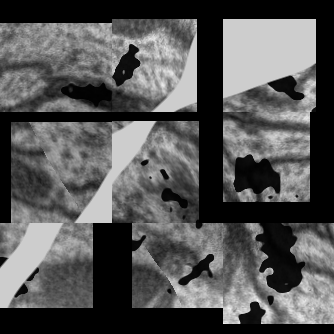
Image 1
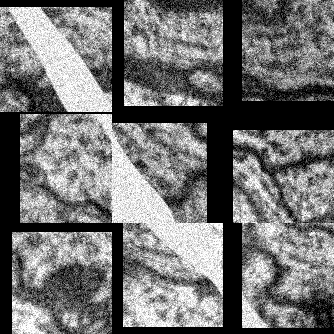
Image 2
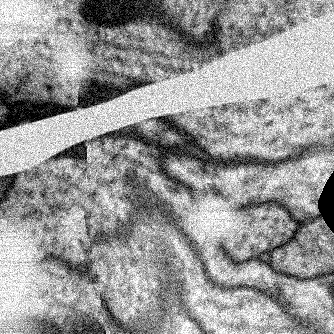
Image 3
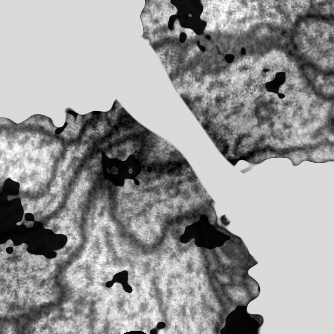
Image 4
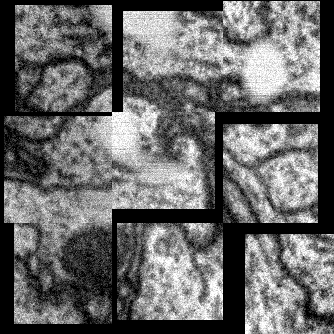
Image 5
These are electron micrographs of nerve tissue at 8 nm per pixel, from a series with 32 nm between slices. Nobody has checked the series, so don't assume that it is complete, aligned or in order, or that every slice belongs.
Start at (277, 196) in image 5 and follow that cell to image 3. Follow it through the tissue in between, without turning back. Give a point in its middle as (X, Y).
(249, 233)

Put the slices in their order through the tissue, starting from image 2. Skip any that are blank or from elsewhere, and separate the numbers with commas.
2, 3, 1, 4, 5

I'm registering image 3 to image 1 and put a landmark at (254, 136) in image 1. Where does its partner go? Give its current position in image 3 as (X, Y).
(217, 180)

